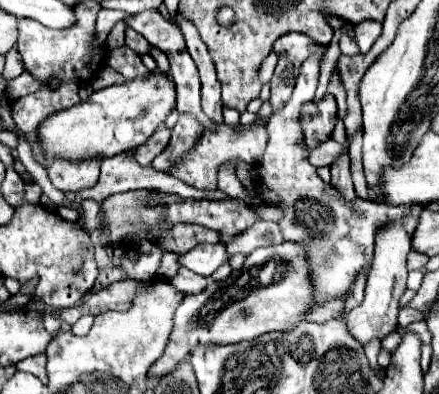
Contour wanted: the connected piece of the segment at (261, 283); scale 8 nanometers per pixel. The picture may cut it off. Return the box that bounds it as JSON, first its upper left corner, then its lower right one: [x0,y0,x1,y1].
[150,241,344,375]

